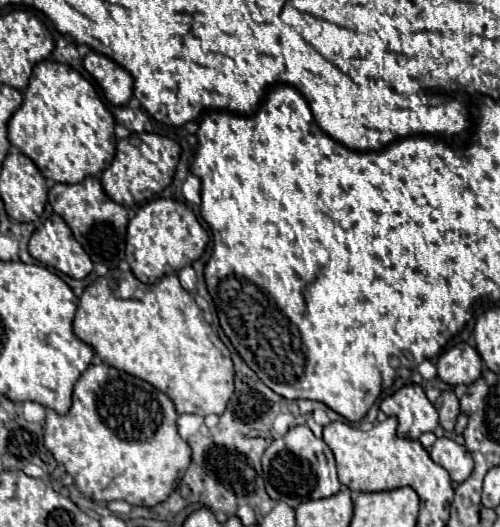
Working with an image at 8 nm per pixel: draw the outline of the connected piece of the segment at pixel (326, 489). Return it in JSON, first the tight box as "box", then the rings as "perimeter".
{"box":[262,425,340,507],"perimeter":[[[298,425],[288,429],[282,439],[272,441],[262,457],[264,481],[268,483],[266,491],[272,499],[284,501],[290,507],[298,507],[308,499],[324,499],[332,497],[340,491],[340,481],[336,477],[336,463],[330,447],[324,439],[318,439],[308,425]]]}

